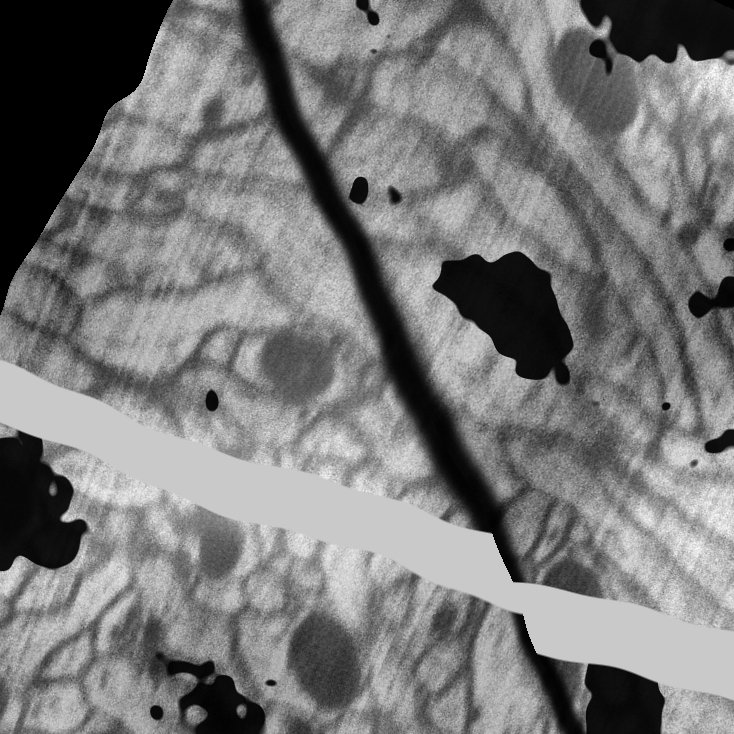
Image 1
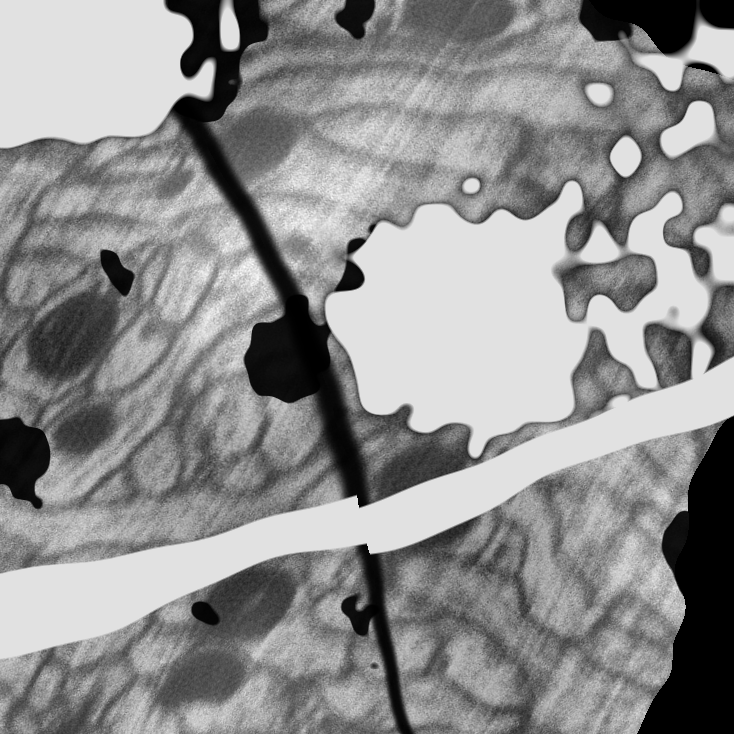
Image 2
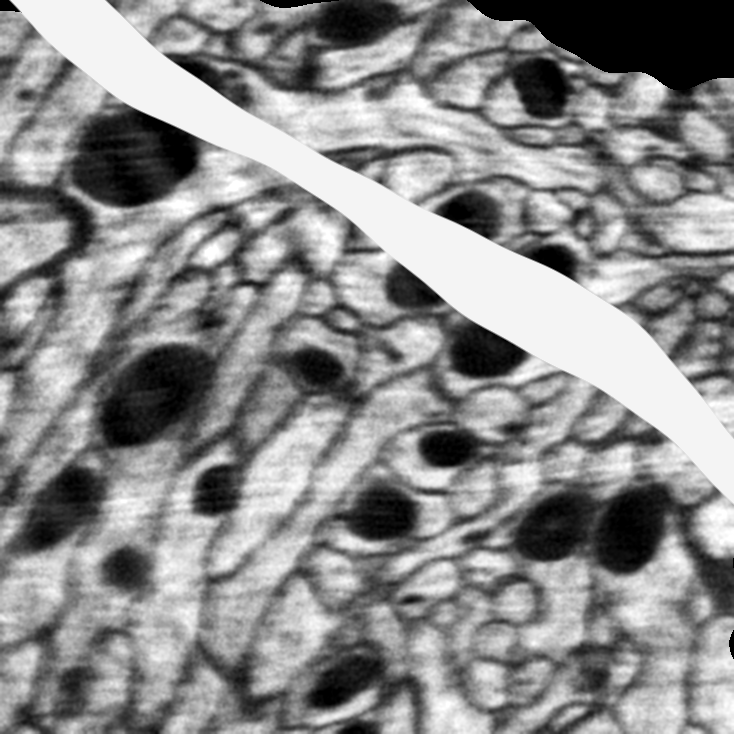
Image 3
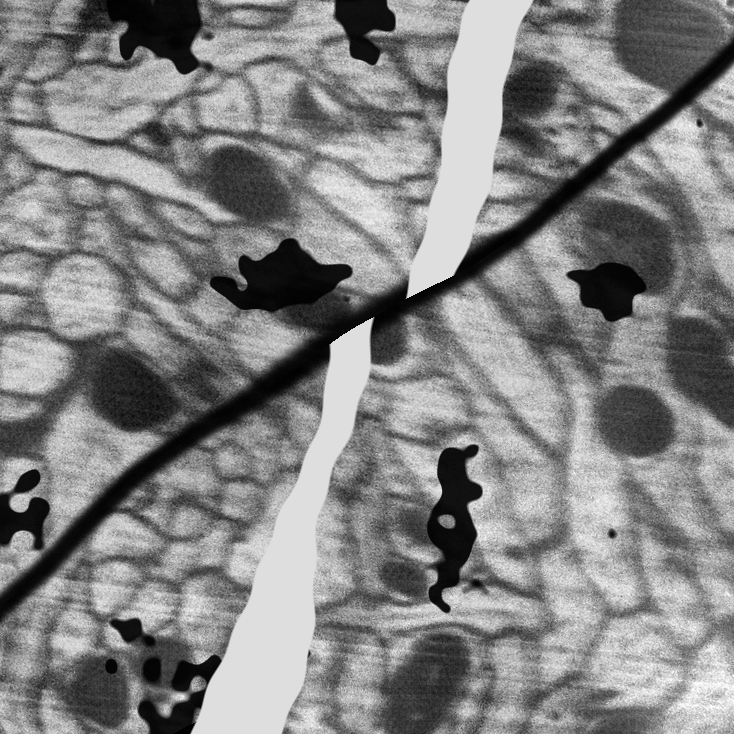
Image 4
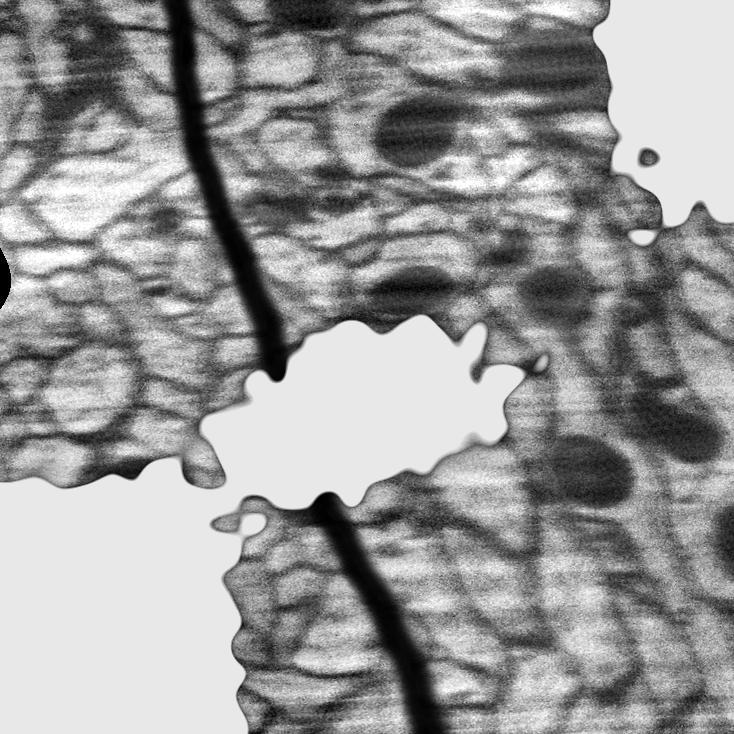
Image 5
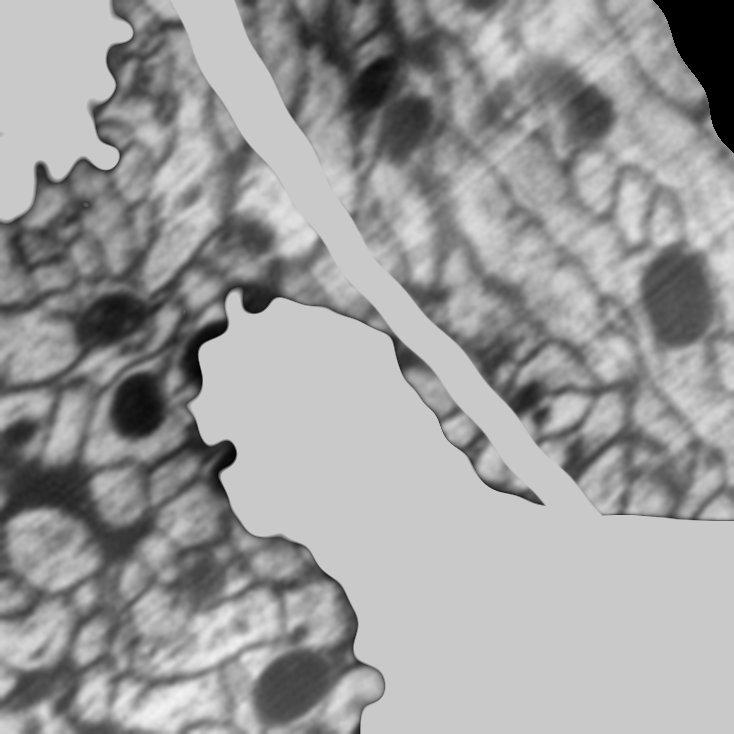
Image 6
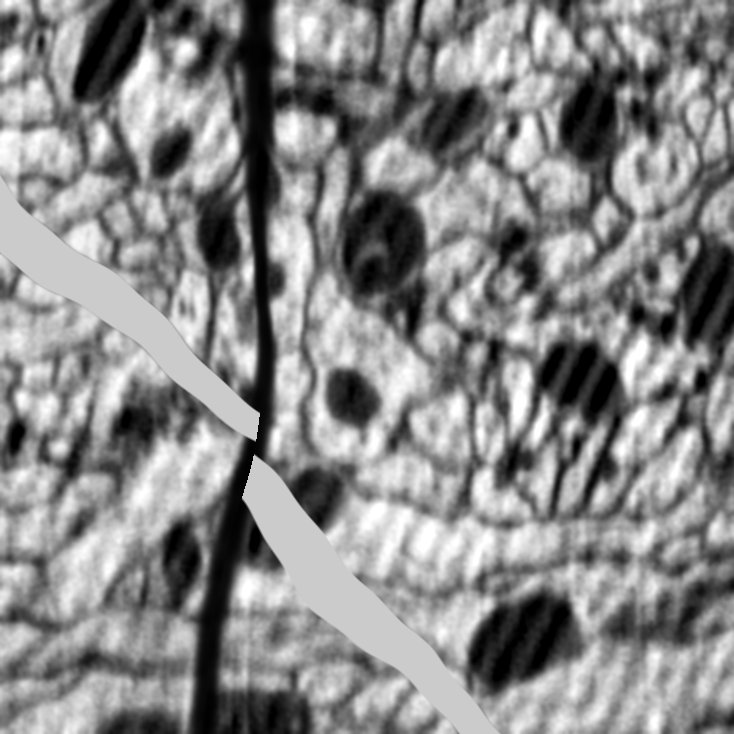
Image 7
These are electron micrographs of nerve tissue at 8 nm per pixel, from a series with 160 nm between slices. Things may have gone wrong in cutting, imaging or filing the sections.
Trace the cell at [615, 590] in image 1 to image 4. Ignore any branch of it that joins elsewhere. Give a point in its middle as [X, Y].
[371, 71]

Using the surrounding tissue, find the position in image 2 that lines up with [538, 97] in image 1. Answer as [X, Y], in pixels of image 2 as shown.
[477, 70]

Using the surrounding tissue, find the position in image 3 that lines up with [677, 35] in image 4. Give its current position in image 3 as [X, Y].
[130, 147]

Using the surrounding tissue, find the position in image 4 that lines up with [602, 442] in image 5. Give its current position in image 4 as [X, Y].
[655, 397]

